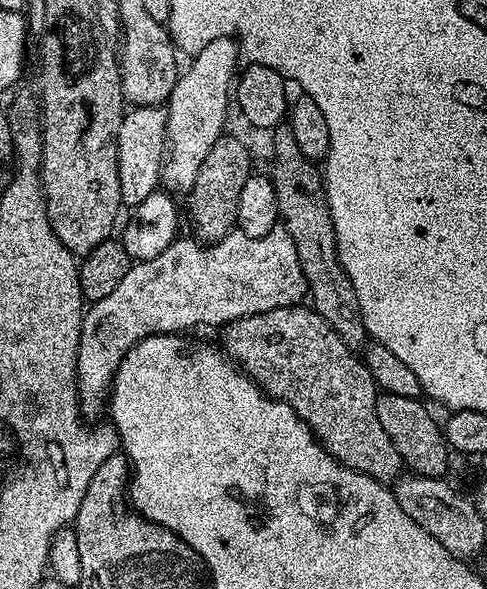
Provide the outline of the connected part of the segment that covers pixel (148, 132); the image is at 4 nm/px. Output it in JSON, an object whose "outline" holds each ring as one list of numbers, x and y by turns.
{"outline":[[137,106,128,109,117,132,117,176,124,207,140,206,160,183,165,145,167,143,167,111,163,106]]}

